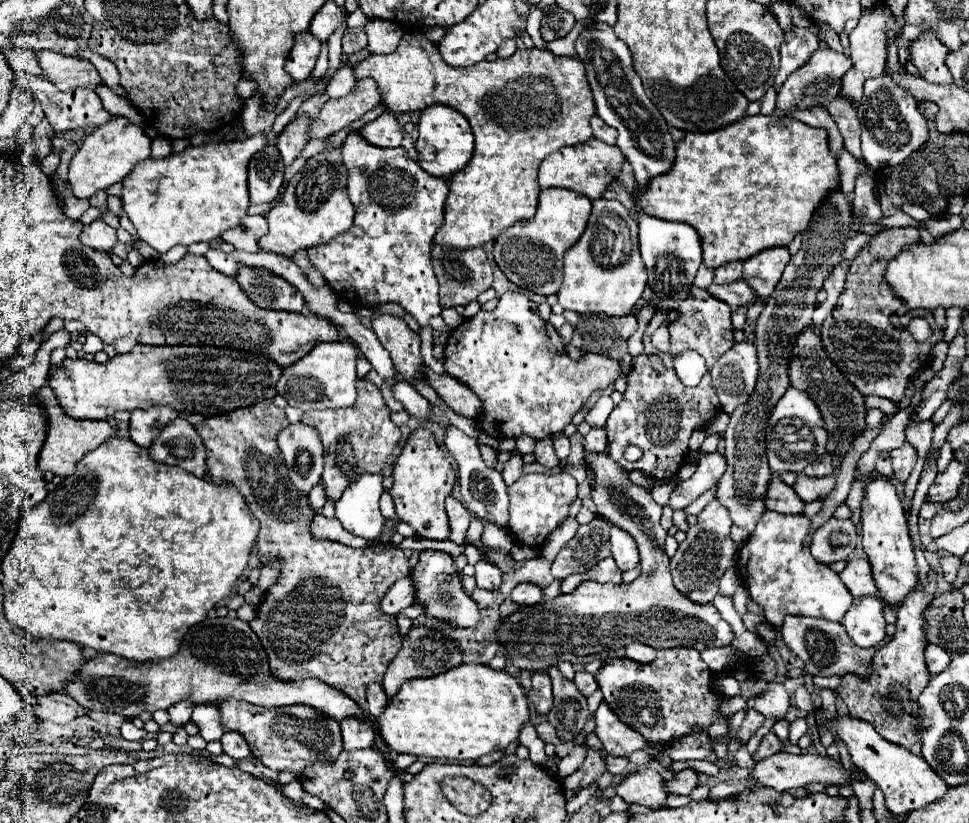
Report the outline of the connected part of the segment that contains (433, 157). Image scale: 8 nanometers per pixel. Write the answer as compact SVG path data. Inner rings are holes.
M440 104L430 106L420 114L416 150L418 150L418 164L426 172L430 172L432 176L450 178L454 172L462 170L472 158L472 150L474 150L472 128L458 110Z

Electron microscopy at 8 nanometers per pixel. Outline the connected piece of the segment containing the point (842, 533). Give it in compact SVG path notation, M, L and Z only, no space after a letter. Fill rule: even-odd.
M830 518L814 532L810 550L818 562L832 564L836 560L846 560L854 550L856 540L858 534L850 520Z

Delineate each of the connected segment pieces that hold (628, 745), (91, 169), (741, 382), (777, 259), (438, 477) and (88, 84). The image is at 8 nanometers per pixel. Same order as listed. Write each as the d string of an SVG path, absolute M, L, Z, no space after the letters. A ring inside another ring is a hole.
M602 702L600 708L594 712L594 720L596 720L596 734L602 740L602 746L608 754L630 756L634 750L640 750L646 746L646 740L642 740L642 734L626 726L610 710L610 706L606 706L606 702Z
M116 116L104 126L98 126L86 140L80 144L78 152L72 156L68 166L68 184L76 198L90 198L98 190L106 190L112 184L124 180L132 168L150 156L150 138L144 130L130 120Z
M750 342L734 344L710 370L712 384L718 392L722 410L732 414L740 404L752 396L760 366L756 356L756 346Z
M768 248L744 262L744 280L760 296L768 298L778 280L782 278L784 266L790 260L788 248Z
M420 428L412 432L408 438L400 458L394 464L394 486L390 488L396 516L408 522L416 536L430 538L430 540L446 540L448 538L448 516L444 510L444 500L452 494L456 472L452 464L446 460L442 448L436 444L434 434L428 428Z
M42 50L38 52L38 64L42 66L42 76L64 92L70 88L94 88L102 82L94 64L84 58Z

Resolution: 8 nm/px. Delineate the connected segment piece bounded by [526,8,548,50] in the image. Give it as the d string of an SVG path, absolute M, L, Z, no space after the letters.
M534 8L534 10L528 14L528 26L526 26L526 32L532 36L536 48L546 50L546 44L548 44L548 42L546 42L546 40L542 38L542 34L540 34L540 16L542 16L542 12L540 12L538 8Z

